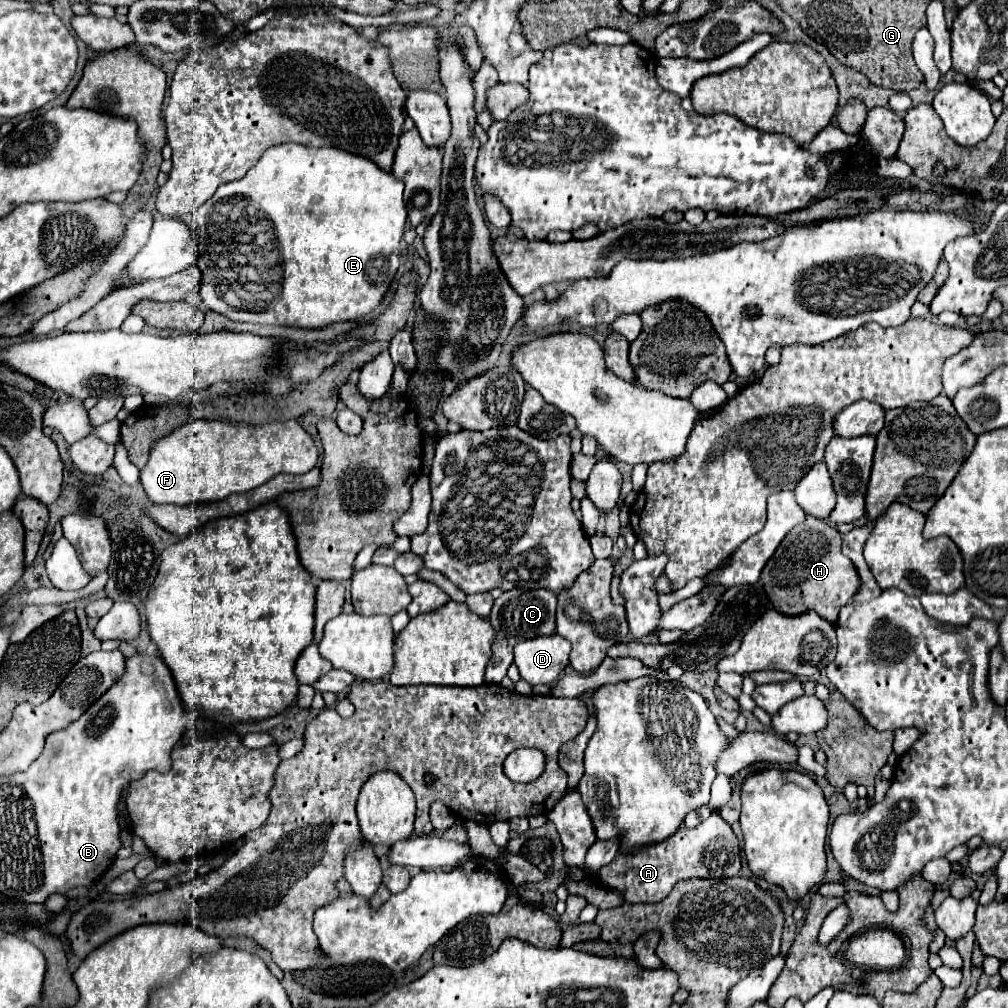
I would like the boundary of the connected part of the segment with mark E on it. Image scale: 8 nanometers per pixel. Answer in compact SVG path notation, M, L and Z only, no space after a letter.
M278 144L270 146L258 164L246 172L240 180L234 180L230 184L222 184L216 194L204 202L194 212L194 230L198 238L198 258L196 264L200 266L204 278L202 278L202 290L200 296L204 304L228 316L230 320L238 322L260 322L260 324L272 324L272 326L298 326L298 328L320 328L332 322L340 320L356 320L364 314L372 312L386 294L398 266L400 266L400 240L404 234L406 224L406 204L402 200L404 182L400 178L394 178L392 172L380 170L374 162L368 158L362 158L358 154L350 154L346 150L338 148L312 148L302 144Z

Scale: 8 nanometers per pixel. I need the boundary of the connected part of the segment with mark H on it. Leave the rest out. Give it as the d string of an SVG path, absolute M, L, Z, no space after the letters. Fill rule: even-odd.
M806 516L802 524L792 528L776 548L774 556L762 570L764 590L776 610L784 614L800 614L816 610L824 620L836 622L840 608L854 598L860 578L854 564L840 552L842 536L826 520Z

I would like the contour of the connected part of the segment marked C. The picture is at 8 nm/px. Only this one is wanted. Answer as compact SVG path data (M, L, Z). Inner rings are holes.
M514 588L504 592L500 598L496 598L494 608L490 612L490 622L496 628L496 640L492 646L492 658L486 668L486 684L500 684L502 678L508 672L508 666L512 664L512 648L522 642L530 640L536 636L546 636L556 632L554 624L554 614L556 614L556 596L550 594L550 590L524 590L524 588Z

